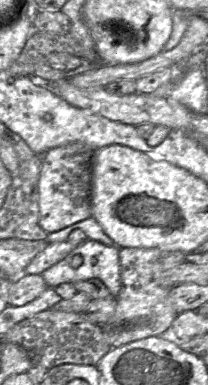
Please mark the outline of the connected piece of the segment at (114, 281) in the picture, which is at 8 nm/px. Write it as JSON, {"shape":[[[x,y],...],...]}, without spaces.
{"shape":[[[86,239],[65,258],[42,272],[48,287],[97,278],[116,297],[120,291],[120,248]]]}

